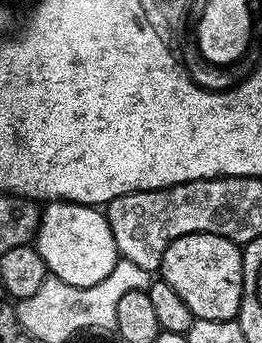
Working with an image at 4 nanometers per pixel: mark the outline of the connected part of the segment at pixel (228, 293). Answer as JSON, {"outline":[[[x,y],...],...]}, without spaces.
{"outline":[[[189,233],[185,237],[177,237],[177,241],[165,249],[159,271],[161,278],[181,296],[181,301],[189,305],[196,319],[229,321],[238,316],[243,296],[243,252],[240,244],[213,233]]]}

